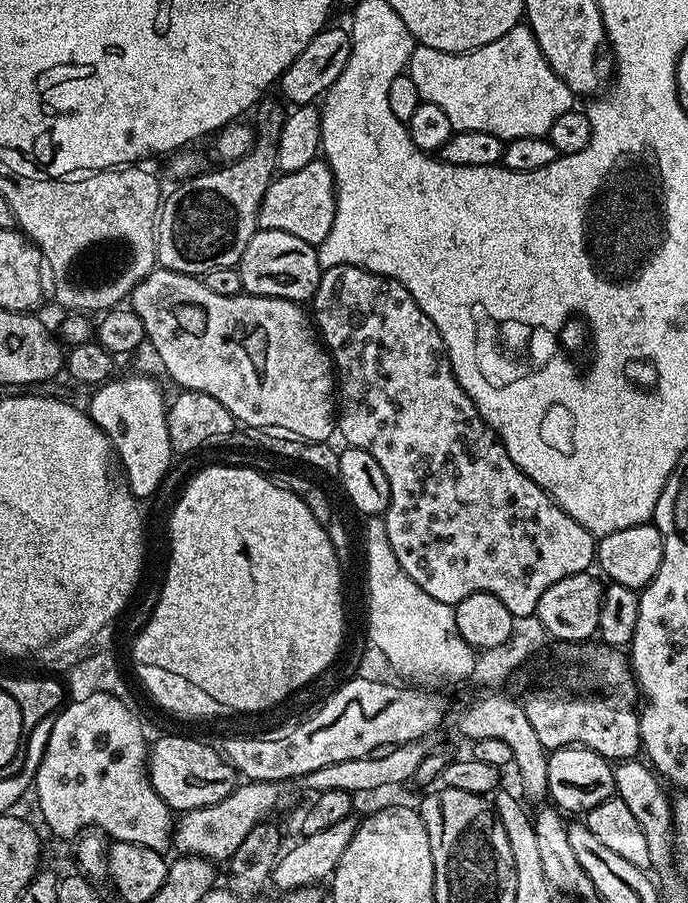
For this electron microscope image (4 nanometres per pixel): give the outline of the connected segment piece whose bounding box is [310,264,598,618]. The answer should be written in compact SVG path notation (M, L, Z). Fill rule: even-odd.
M349 264L330 266L321 271L318 290L310 301L310 312L314 317L318 335L327 348L328 355L332 357L334 375L338 381L339 435L344 435L345 445L366 450L366 454L372 455L386 473L386 482L390 482L390 502L382 519L386 526L390 550L394 550L398 566L402 566L402 570L406 570L406 574L410 574L410 578L414 578L414 582L418 582L418 586L422 586L422 590L426 590L430 598L438 598L438 602L455 606L470 594L489 592L494 594L494 598L498 598L498 602L502 602L502 606L506 606L506 610L510 610L514 618L531 617L538 606L538 598L542 598L542 594L546 594L546 590L554 586L554 582L570 574L589 571L593 567L598 540L595 535L592 537L588 533L591 532L589 525L570 518L570 514L563 512L547 492L540 489L521 468L514 466L510 454L506 454L504 441L480 417L471 395L464 392L456 380L442 334L398 280Z

